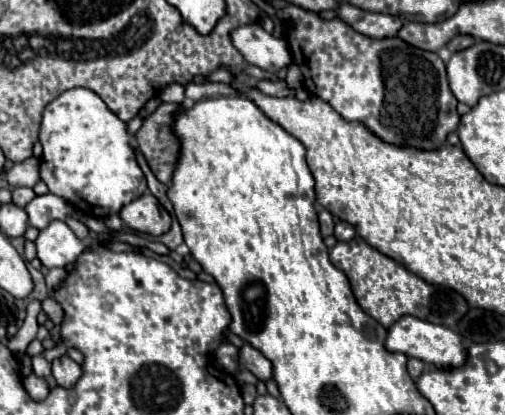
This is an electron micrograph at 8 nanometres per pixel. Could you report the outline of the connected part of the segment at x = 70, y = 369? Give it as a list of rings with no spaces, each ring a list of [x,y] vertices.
[[[67,354],[55,358],[51,364],[53,364],[53,376],[61,388],[73,388],[83,374],[81,366],[75,360],[71,360]]]

